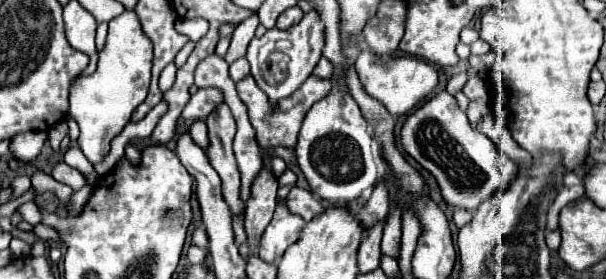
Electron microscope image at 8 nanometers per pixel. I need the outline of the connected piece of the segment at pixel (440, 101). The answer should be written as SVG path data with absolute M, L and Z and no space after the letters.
M441 90L423 106L413 110L413 120L407 118L401 128L401 144L425 170L435 176L447 204L473 212L483 200L505 190L517 174L517 164L513 162L511 166L505 156L501 172L495 142L489 136L471 130L467 114L457 106L457 100L447 90Z

